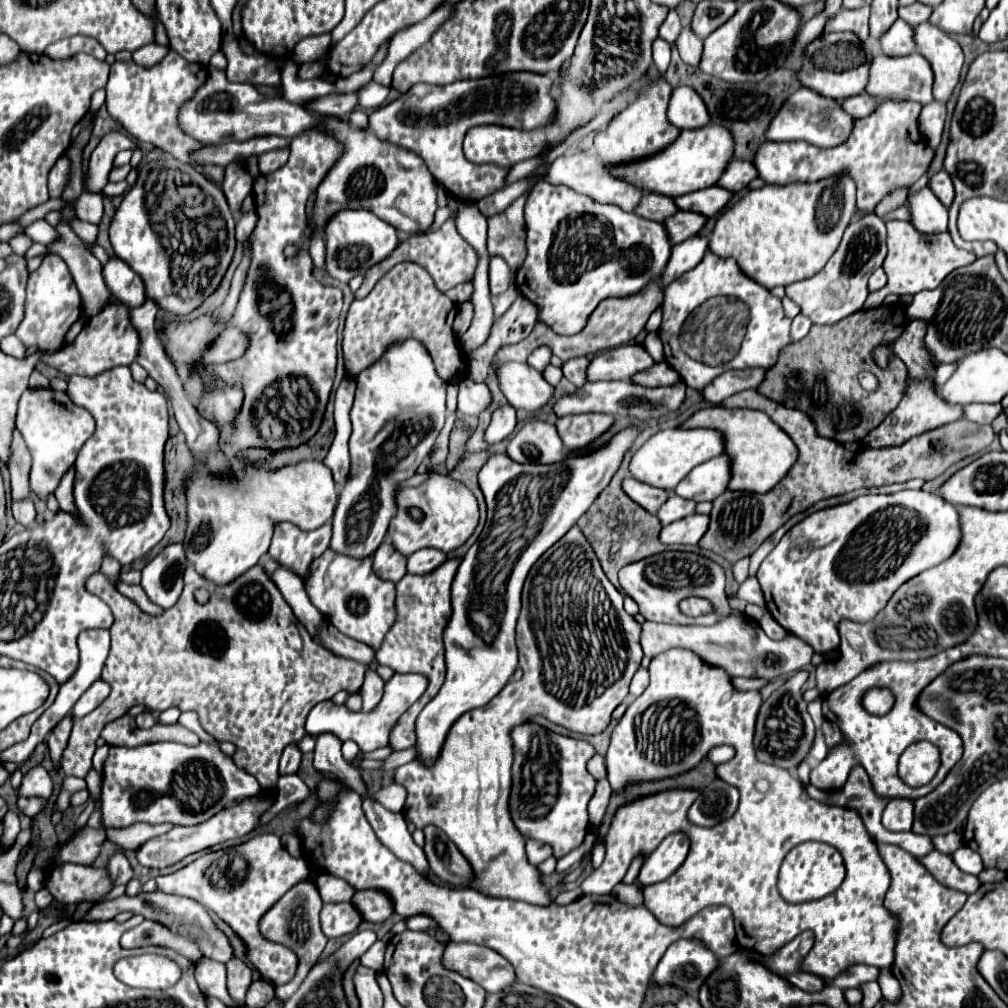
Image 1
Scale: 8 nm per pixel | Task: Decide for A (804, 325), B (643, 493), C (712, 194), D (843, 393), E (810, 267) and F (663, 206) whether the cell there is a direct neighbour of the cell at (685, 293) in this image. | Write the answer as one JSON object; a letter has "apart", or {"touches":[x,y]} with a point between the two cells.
{"A":{"touches":[789,331]},"B":"apart","C":"apart","D":{"touches":[778,355]},"E":{"touches":[740,268]},"F":"apart"}

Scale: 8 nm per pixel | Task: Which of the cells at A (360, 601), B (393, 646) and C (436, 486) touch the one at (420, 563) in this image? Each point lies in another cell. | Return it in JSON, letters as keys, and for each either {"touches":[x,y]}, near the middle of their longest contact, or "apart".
{"A":"apart","B":{"touches":[427,572]},"C":{"touches":[428,547]}}

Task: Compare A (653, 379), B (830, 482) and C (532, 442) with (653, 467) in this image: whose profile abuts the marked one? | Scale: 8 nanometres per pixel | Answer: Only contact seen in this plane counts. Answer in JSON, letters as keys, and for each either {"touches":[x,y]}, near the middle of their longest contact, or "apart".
{"A":"apart","B":"apart","C":"apart"}

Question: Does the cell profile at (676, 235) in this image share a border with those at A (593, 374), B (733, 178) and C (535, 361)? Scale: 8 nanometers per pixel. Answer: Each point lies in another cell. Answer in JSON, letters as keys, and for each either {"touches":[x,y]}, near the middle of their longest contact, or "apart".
{"A":"apart","B":"apart","C":"apart"}

